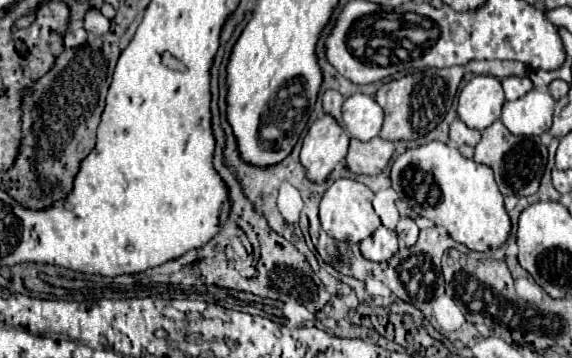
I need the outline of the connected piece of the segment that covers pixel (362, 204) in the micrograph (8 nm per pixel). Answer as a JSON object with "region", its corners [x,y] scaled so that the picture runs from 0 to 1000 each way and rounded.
{"region":[[[594,497],[587,503],[563,547],[559,564],[559,626],[563,637],[587,670],[601,676],[633,676],[636,665],[650,659],[650,648],[664,631],[664,609],[657,603],[650,581],[650,547],[654,536],[629,514],[626,503],[612,497]]]}

